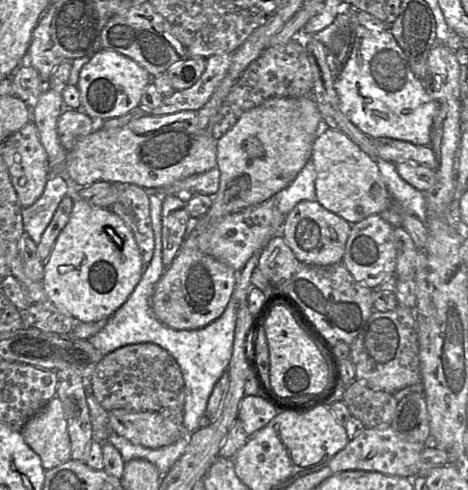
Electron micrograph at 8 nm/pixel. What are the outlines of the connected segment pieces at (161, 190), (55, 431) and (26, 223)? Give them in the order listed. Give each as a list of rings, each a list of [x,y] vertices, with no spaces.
[[[216,166],[206,172],[191,175],[171,185],[146,190],[149,194],[160,195],[162,198],[171,194],[178,195],[187,203],[189,196],[194,193],[214,196],[219,189],[219,183],[220,170]]]
[[[52,398],[20,430],[26,444],[39,455],[45,471],[71,457],[67,420],[60,399]]]
[[[52,173],[48,178],[40,198],[32,205],[22,207],[22,222],[24,232],[38,244],[49,225],[61,200],[68,195],[66,180],[58,173]]]

